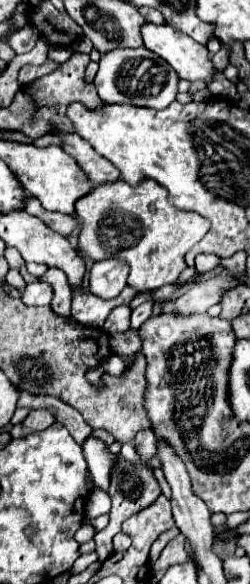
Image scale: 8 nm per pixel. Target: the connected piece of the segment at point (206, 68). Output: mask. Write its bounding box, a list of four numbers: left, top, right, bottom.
[142,23,214,83]

